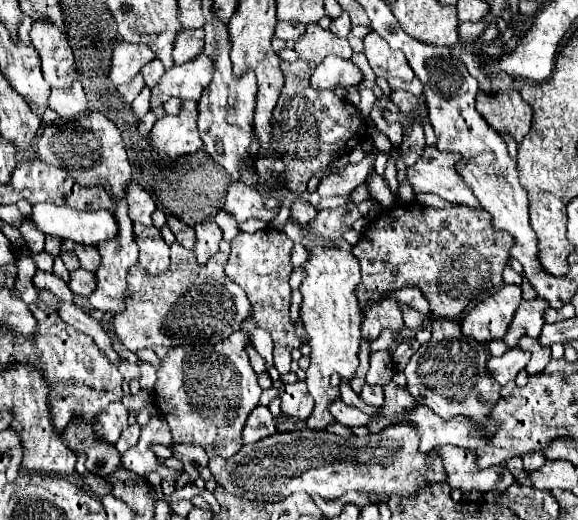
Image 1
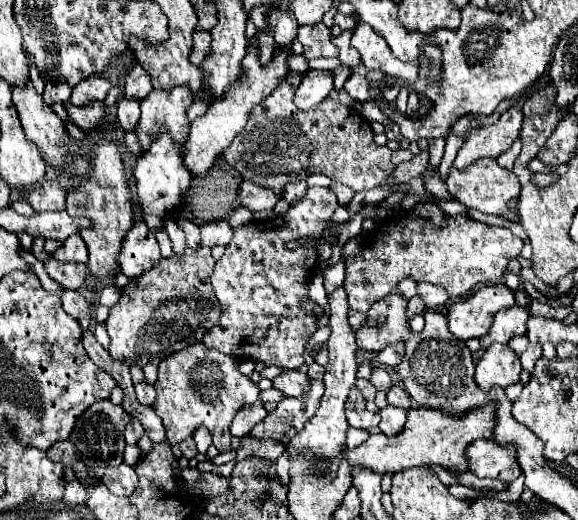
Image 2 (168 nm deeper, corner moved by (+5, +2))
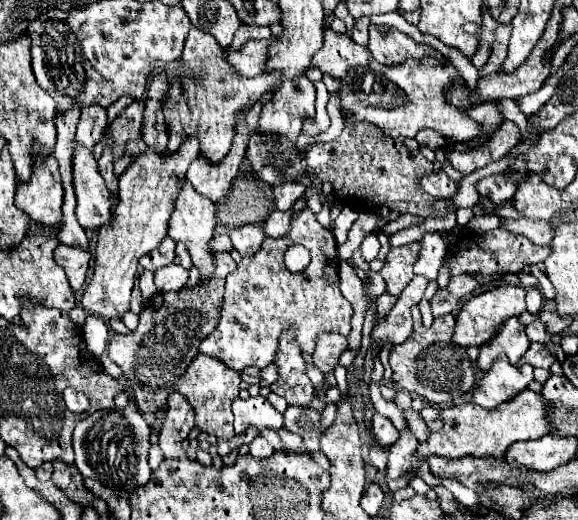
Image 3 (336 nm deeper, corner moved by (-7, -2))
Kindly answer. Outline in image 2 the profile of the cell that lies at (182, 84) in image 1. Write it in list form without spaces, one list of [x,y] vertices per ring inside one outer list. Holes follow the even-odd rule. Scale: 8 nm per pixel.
[[[178,85],[170,91],[156,91],[152,89],[146,99],[142,99],[142,115],[136,125],[142,151],[148,143],[164,129],[172,131],[176,141],[188,139],[188,119],[186,109],[192,105],[194,95],[188,85]]]

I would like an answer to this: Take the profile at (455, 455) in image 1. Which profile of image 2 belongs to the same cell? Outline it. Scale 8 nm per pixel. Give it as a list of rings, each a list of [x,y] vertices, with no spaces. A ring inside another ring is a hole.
[[[476,439],[466,447],[468,471],[478,477],[512,483],[522,471],[514,447],[500,447],[490,439]]]

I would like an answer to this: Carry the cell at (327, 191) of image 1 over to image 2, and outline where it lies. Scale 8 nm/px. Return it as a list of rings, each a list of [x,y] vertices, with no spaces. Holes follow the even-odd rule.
[[[308,187],[306,197],[292,203],[286,219],[272,219],[272,223],[256,221],[234,229],[234,237],[212,273],[212,287],[222,305],[222,317],[204,335],[202,343],[206,347],[280,369],[298,369],[304,363],[302,353],[314,331],[314,319],[302,313],[298,303],[302,295],[308,297],[306,279],[310,281],[314,275],[318,255],[312,245],[288,249],[286,243],[300,237],[318,237],[336,207],[334,191],[328,187]]]

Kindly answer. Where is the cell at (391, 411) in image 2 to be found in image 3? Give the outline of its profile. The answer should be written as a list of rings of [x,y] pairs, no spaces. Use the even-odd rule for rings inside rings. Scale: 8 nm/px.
[[[410,429],[400,433],[400,439],[394,447],[390,447],[390,455],[388,455],[388,465],[386,465],[386,479],[400,479],[406,473],[412,473],[414,477],[424,479],[430,487],[440,485],[440,479],[434,477],[428,471],[426,463],[418,461],[418,441],[412,435]]]

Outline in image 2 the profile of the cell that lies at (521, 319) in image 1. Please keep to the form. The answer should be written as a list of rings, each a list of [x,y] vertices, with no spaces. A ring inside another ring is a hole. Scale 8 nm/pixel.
[[[510,307],[510,309],[504,309],[496,315],[488,335],[480,337],[482,341],[482,349],[488,349],[492,343],[508,343],[514,335],[526,335],[528,329],[526,329],[526,321],[530,317],[530,311],[528,307]]]

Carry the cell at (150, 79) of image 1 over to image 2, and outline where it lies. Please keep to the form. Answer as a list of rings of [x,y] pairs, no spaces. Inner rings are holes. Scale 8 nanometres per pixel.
[[[138,63],[132,67],[132,71],[126,75],[124,79],[124,95],[126,97],[138,97],[144,99],[144,95],[148,95],[152,89],[150,83],[150,75],[146,73],[144,67],[140,67]]]

